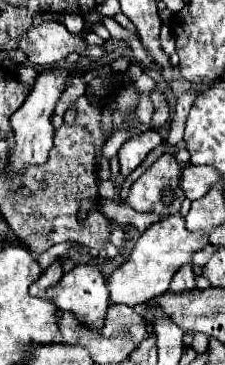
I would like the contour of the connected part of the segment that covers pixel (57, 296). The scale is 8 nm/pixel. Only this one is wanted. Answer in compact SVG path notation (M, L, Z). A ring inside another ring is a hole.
M76 264L70 272L66 272L58 284L46 290L46 296L60 308L74 312L80 322L86 322L90 328L102 328L106 308L108 308L108 288L98 264Z

